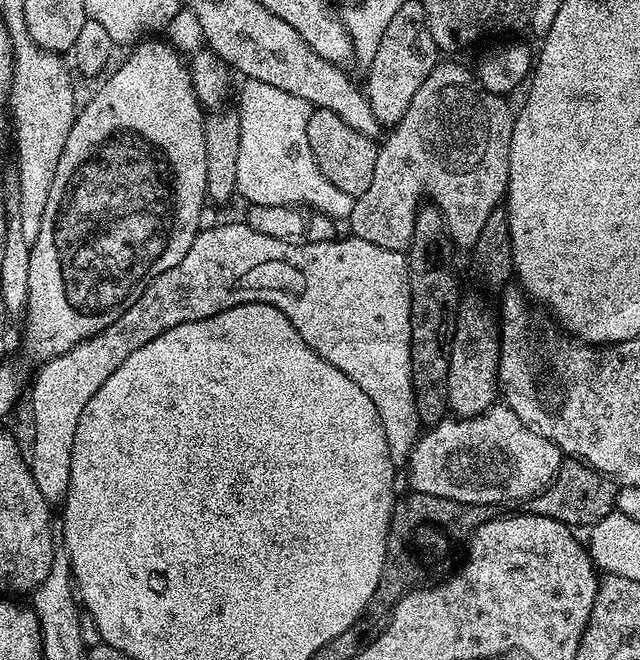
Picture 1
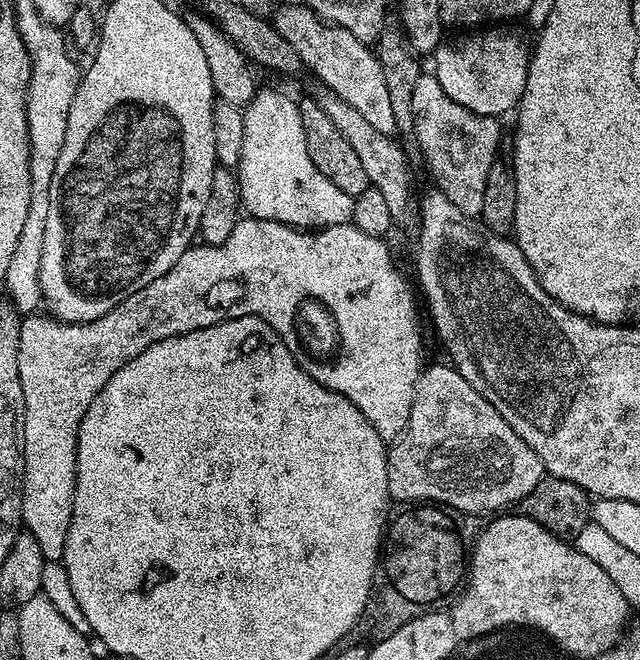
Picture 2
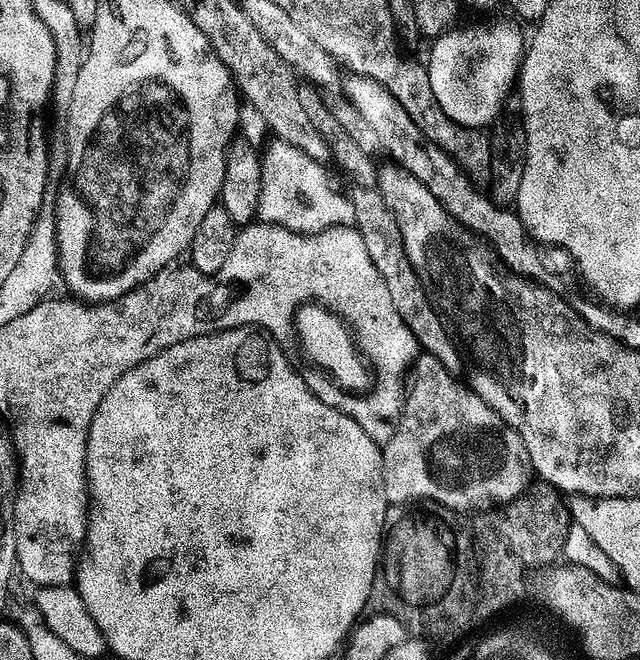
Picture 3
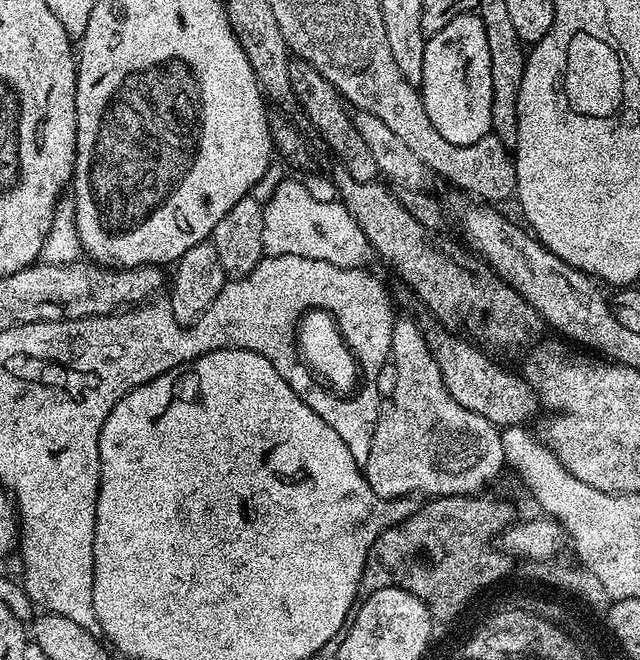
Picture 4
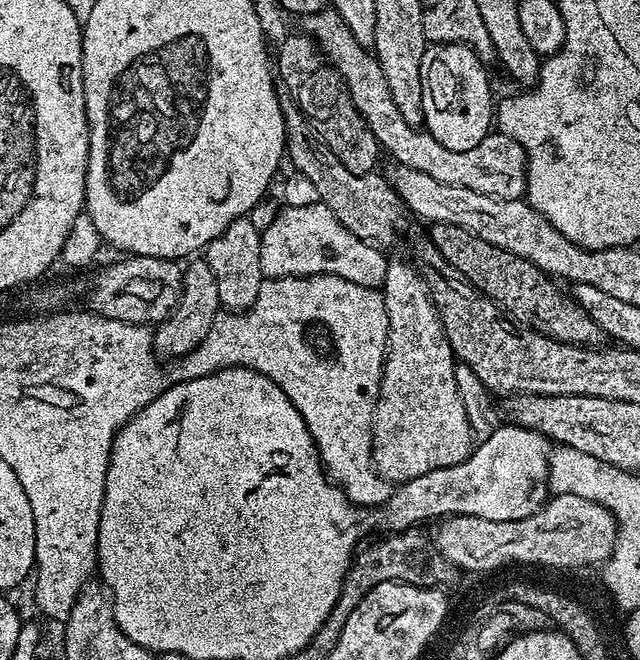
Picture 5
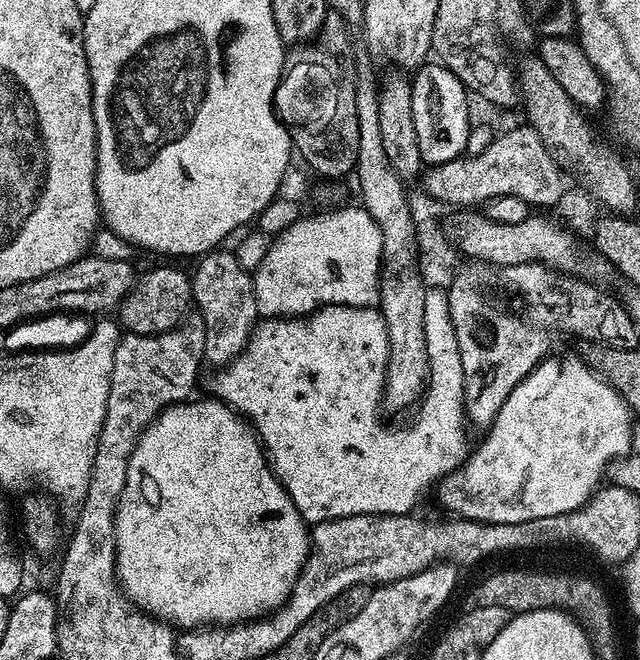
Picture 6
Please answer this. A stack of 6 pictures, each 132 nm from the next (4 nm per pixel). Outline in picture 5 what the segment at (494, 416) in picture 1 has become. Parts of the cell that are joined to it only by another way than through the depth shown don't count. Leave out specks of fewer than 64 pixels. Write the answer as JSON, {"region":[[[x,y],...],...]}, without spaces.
{"region":[[[393,259],[382,285],[388,319],[388,350],[384,354],[384,372],[380,376],[380,390],[376,393],[376,409],[372,415],[372,466],[377,476],[396,486],[422,474],[430,474],[430,470],[460,464],[474,451],[474,429],[468,423],[460,397],[457,361],[442,330],[442,322],[432,304],[424,278],[409,264]]]}

